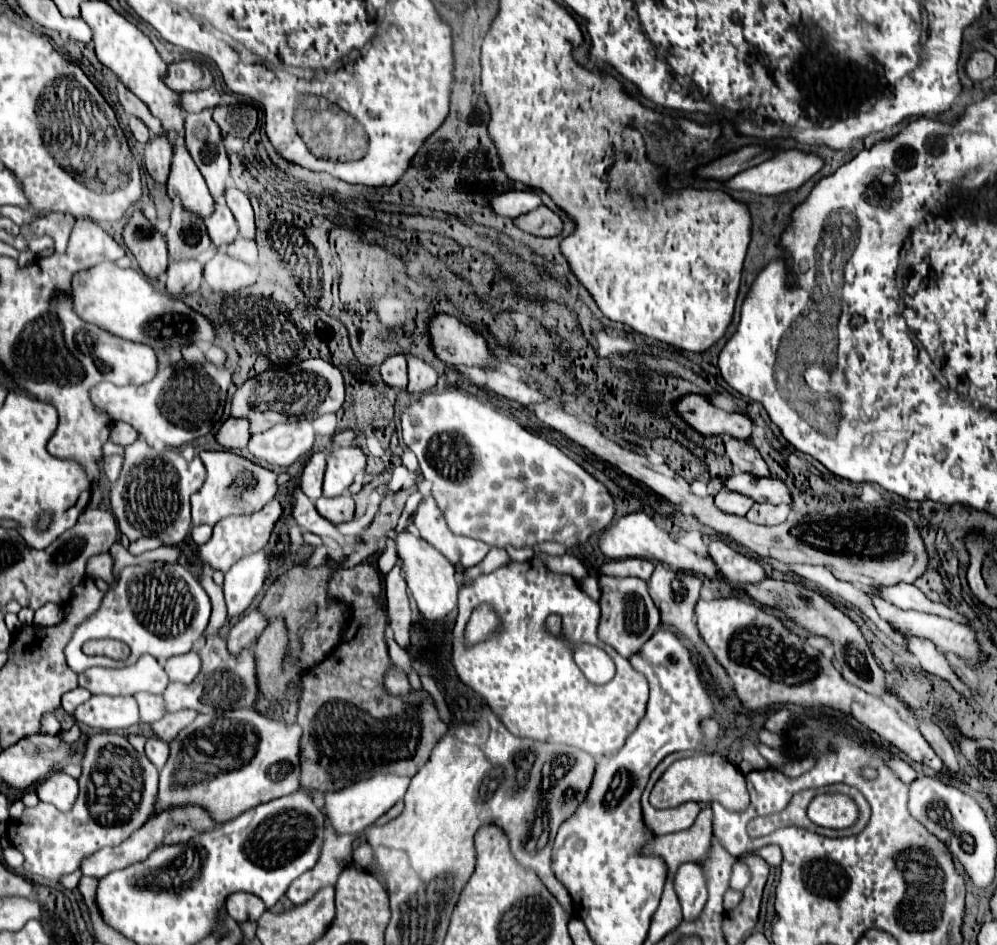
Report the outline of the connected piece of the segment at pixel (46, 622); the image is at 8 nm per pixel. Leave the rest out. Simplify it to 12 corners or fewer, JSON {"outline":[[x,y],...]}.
{"outline":[[45,604],[35,610],[33,624],[53,626],[63,620],[63,608]]}

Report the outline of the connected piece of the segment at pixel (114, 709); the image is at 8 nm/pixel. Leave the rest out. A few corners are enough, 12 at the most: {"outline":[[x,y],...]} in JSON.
{"outline":[[91,696],[73,716],[91,728],[139,724],[131,696]]}

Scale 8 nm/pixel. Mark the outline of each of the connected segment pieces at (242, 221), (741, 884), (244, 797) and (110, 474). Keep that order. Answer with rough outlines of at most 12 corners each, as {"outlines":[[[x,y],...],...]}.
{"outlines":[[[233,186],[227,206],[239,224],[241,236],[255,238],[249,198]],[[737,862],[729,886],[743,890],[749,882],[747,866]],[[199,714],[171,740],[155,814],[219,824],[299,790],[299,724]],[[123,456],[103,458],[103,472],[111,484],[119,478]]]}

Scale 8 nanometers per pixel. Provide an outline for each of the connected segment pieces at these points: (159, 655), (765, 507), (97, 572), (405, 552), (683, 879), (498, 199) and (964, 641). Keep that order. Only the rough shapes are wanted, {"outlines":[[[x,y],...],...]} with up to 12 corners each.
{"outlines":[[[181,564],[125,566],[73,634],[67,664],[95,666],[79,640],[117,638],[127,660],[187,654],[211,602]],[[759,504],[747,512],[755,524],[781,524],[789,514],[787,504]],[[111,554],[91,556],[87,576],[113,582]],[[409,530],[397,556],[423,618],[457,608],[455,566]],[[679,866],[675,890],[685,920],[695,920],[705,902],[699,866]],[[507,190],[487,206],[501,218],[513,218],[541,206],[529,190]],[[871,596],[879,616],[943,654],[981,660],[975,632],[959,622],[899,610]]]}

